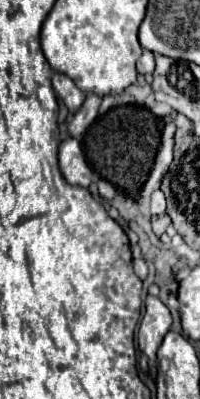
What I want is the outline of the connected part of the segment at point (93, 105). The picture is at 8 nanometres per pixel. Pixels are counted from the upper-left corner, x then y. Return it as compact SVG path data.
M87 93L81 109L73 115L71 123L69 123L69 135L71 137L81 137L87 127L95 121L97 113L99 113L99 105L101 105L101 95L95 95L95 93Z

